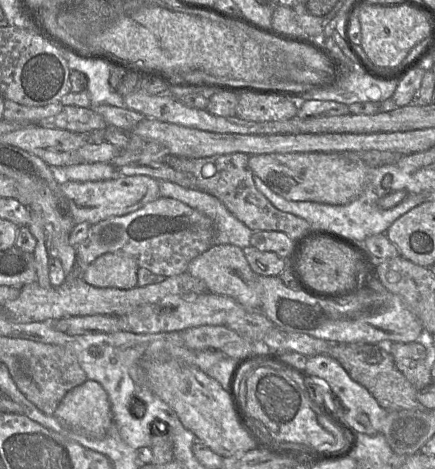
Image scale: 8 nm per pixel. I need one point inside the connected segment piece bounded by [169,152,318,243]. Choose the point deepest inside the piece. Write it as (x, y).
(227, 177)

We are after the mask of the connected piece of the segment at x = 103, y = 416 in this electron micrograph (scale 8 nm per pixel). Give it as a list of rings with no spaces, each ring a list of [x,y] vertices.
[[[89,379],[67,392],[53,416],[72,431],[94,439],[103,438],[113,423],[107,392]]]

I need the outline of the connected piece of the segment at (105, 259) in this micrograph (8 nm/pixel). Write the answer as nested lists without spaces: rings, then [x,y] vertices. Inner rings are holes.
[[[122,251],[101,255],[85,266],[82,279],[98,288],[131,289],[137,286],[139,266],[136,259]]]

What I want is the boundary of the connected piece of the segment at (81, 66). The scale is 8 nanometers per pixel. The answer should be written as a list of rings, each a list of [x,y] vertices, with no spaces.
[[[58,47],[61,55],[67,61],[70,70],[83,73],[87,80],[87,91],[90,97],[90,107],[99,105],[111,105],[119,108],[127,108],[121,95],[112,90],[109,77],[113,67],[100,60],[86,60]]]

